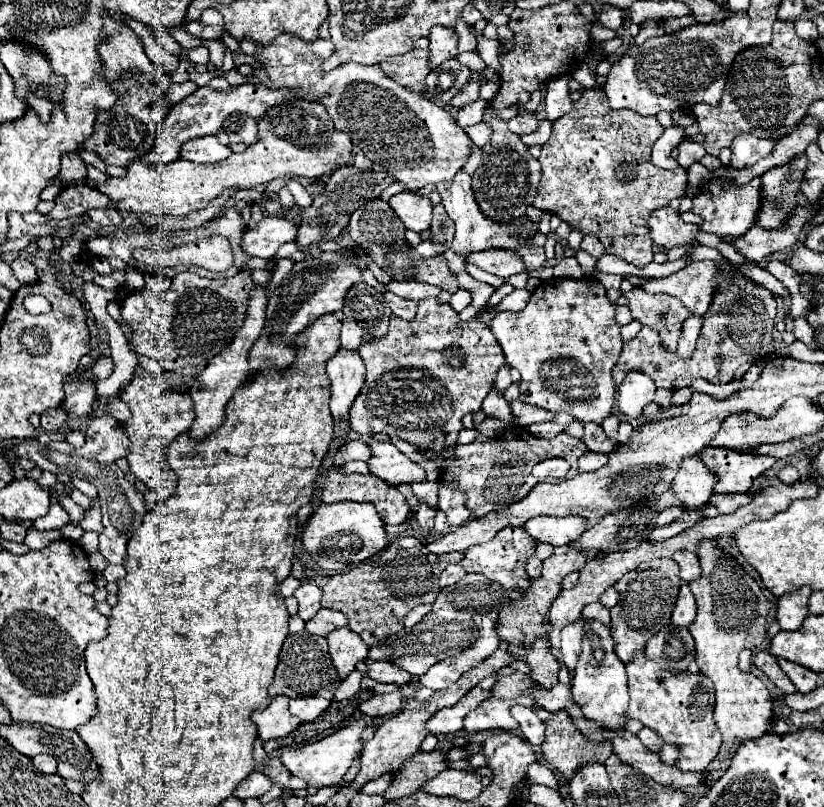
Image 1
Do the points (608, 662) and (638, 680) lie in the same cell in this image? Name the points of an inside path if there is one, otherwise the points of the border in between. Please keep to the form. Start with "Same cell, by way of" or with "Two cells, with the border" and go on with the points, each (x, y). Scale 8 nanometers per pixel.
Two cells, with the border (624, 662), (628, 675), (628, 692), (630, 695), (630, 702), (628, 702), (627, 710), (624, 712), (628, 720)

